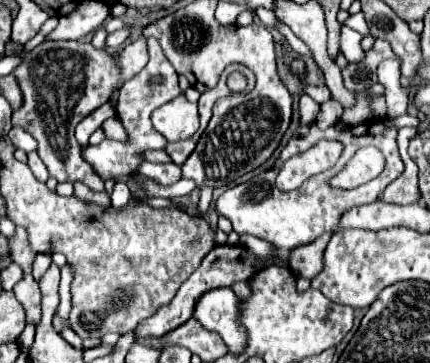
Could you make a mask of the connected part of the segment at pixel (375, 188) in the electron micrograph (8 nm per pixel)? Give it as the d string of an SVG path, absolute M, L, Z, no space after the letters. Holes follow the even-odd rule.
M313 122L307 136L303 136L303 138L291 138L283 150L307 150L315 142L319 142L321 138L327 138L327 136L337 136L337 140L341 140L345 144L345 150L343 150L339 162L333 166L333 170L307 178L299 190L291 190L291 192L277 190L275 188L275 174L279 170L273 166L271 170L261 172L259 178L251 178L249 182L239 184L239 186L235 186L235 188L231 188L231 190L227 190L227 192L223 192L219 196L217 210L231 220L233 230L237 234L241 234L241 232L253 234L257 238L263 238L263 240L271 242L275 248L281 248L281 250L289 252L289 250L293 250L297 246L303 246L303 244L309 244L309 242L317 240L323 232L335 232L335 228L337 228L339 218L341 218L343 212L347 212L347 210L351 210L355 206L361 206L361 204L375 202L377 196L383 192L383 188L389 182L393 182L403 172L403 162L399 158L397 142L395 142L397 128L387 128L383 122L381 122L381 134L369 132L367 136L355 136L349 126L343 128L343 130L339 130L337 126L331 126L327 130L319 130L317 122ZM367 144L373 144L373 146L381 148L381 152L385 154L387 166L385 166L383 174L379 178L363 184L361 188L355 188L355 190L333 188L329 184L329 180L345 166L347 158L351 158L355 154L355 150L359 150L361 146L367 146Z

